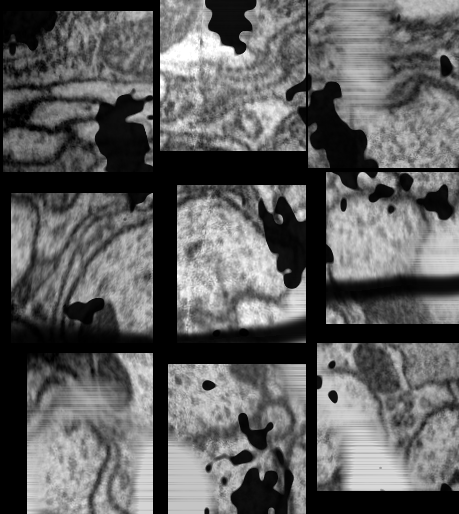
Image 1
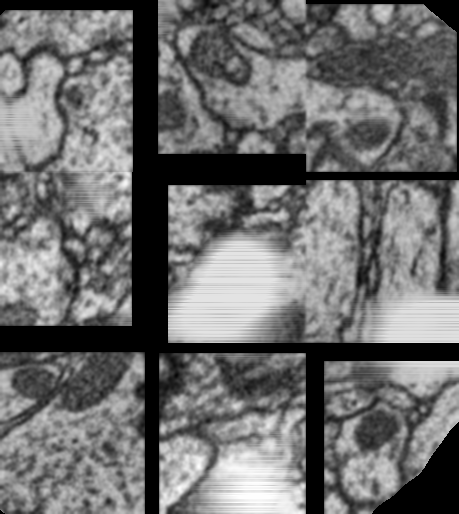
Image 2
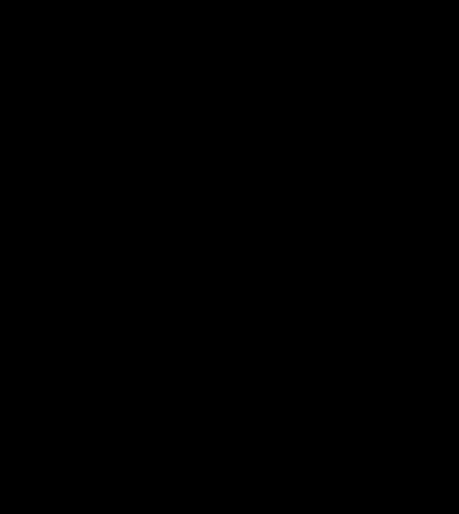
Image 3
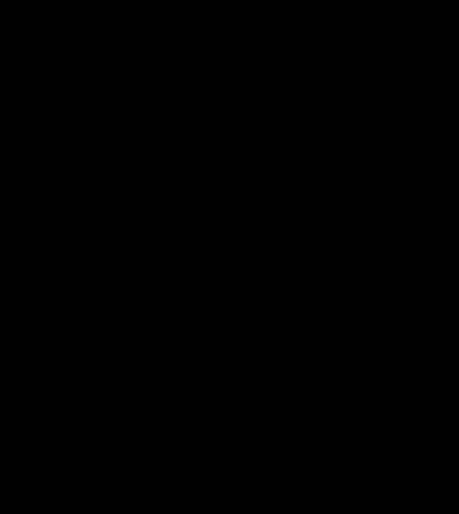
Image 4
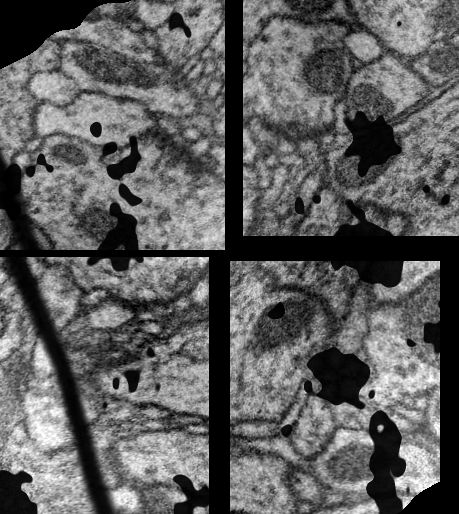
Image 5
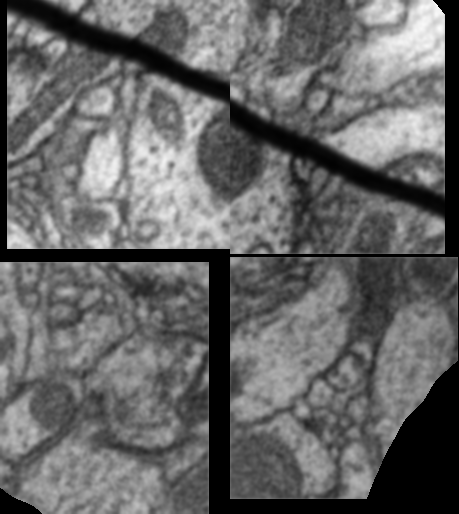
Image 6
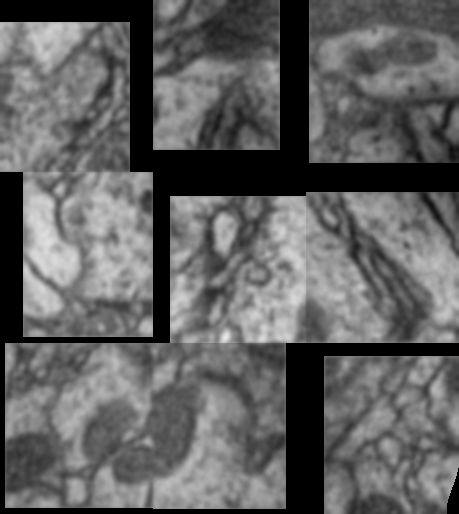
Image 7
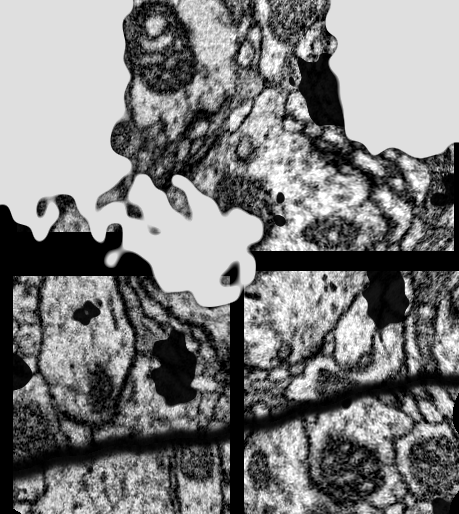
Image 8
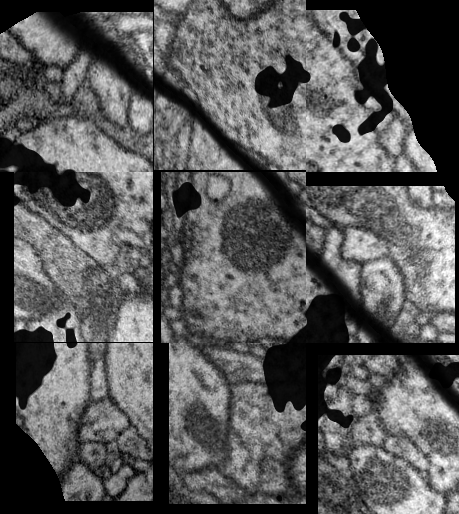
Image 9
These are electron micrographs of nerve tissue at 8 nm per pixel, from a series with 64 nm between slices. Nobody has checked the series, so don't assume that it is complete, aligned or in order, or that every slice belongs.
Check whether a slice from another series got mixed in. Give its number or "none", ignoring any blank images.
1

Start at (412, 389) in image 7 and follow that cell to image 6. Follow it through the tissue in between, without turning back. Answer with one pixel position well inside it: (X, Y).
(251, 487)

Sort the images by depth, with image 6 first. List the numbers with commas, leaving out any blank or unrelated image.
6, 8, 9, 5, 2, 7

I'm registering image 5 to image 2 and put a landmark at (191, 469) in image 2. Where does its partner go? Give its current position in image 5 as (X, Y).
(395, 296)

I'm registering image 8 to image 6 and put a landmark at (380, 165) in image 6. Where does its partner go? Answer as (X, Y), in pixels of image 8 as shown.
(190, 44)

